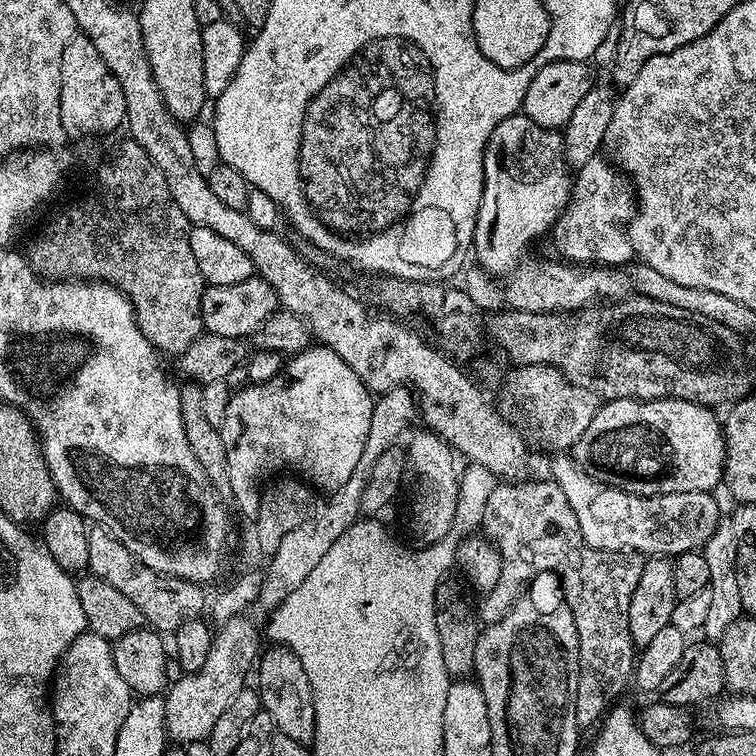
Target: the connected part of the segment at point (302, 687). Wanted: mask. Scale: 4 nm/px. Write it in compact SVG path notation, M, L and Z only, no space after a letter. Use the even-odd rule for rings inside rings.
M272 646L269 649L269 652L267 649L259 657L258 667L254 672L261 709L270 714L270 718L276 723L278 730L286 734L286 738L294 738L294 742L305 746L311 745L314 738L314 694L310 690L306 670L302 670L302 662L298 662L291 648Z

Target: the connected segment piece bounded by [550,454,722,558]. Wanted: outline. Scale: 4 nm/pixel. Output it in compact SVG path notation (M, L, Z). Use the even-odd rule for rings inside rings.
M556 454L552 460L550 479L566 494L574 518L578 518L578 530L584 544L597 548L599 552L613 554L639 554L645 558L675 558L684 552L703 549L705 542L716 533L722 523L720 504L712 492L687 492L686 494L658 494L657 496L639 496L633 492L624 492L621 488L612 488L608 484L590 478L576 465L568 454Z

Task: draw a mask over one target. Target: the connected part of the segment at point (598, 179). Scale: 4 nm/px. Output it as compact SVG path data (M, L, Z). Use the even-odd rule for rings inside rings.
M603 155L590 158L586 166L575 169L572 196L554 225L559 255L576 266L631 265L634 253L628 226L633 215L634 189L631 183Z

